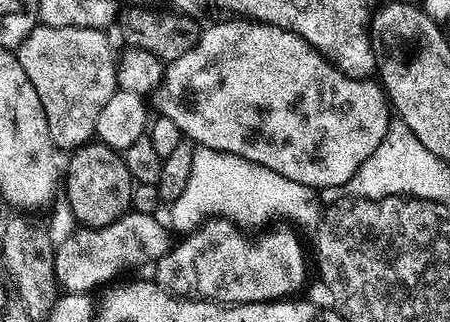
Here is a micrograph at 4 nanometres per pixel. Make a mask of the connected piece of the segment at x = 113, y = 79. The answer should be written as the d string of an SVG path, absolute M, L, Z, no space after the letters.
M40 24L17 47L21 68L25 68L25 76L29 76L29 84L33 84L41 100L41 108L45 108L45 124L49 126L49 136L53 144L64 152L84 146L95 138L97 116L101 116L101 108L109 104L109 96L113 96L119 85L117 50L115 54L107 36L104 31L93 28L53 28Z

